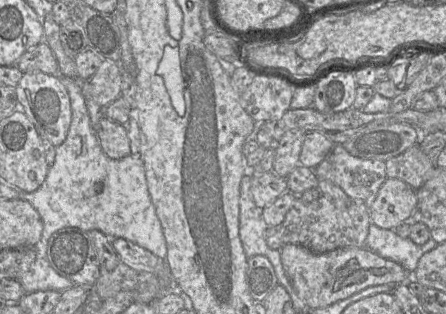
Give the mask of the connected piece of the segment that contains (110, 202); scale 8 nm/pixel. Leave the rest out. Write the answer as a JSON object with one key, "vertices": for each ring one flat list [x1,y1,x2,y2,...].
{"vertices":[[57,76,65,86,72,111,65,141,56,147,56,155,41,186,33,192,20,188,19,198,28,201,43,222,40,240,33,246,36,259,31,268,17,280,26,294,36,291,70,289,74,283,58,274,49,264,46,251,50,237,58,230,75,227,83,231,99,230,110,238,124,238,150,251,161,260,167,255,162,226,152,203,144,163,140,156,109,158,101,149,90,122,81,81]]}

